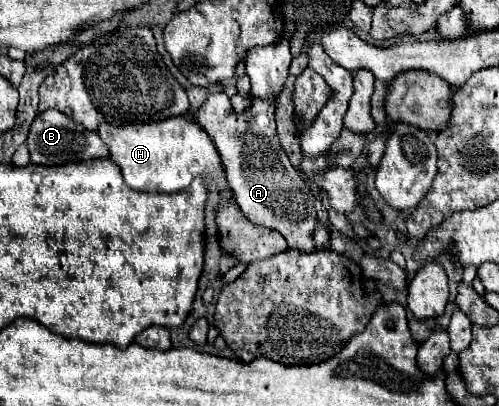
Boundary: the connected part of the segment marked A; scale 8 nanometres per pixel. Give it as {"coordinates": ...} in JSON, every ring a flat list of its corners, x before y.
{"coordinates":[[216,92,200,108,196,122,210,134,214,146,218,148,228,184,234,192,240,212,256,226,280,232,290,248,312,252,316,228,314,194,302,180,302,174,290,164,286,152,278,142,274,112,274,100,254,98,254,104,248,112,236,114,226,94]]}

